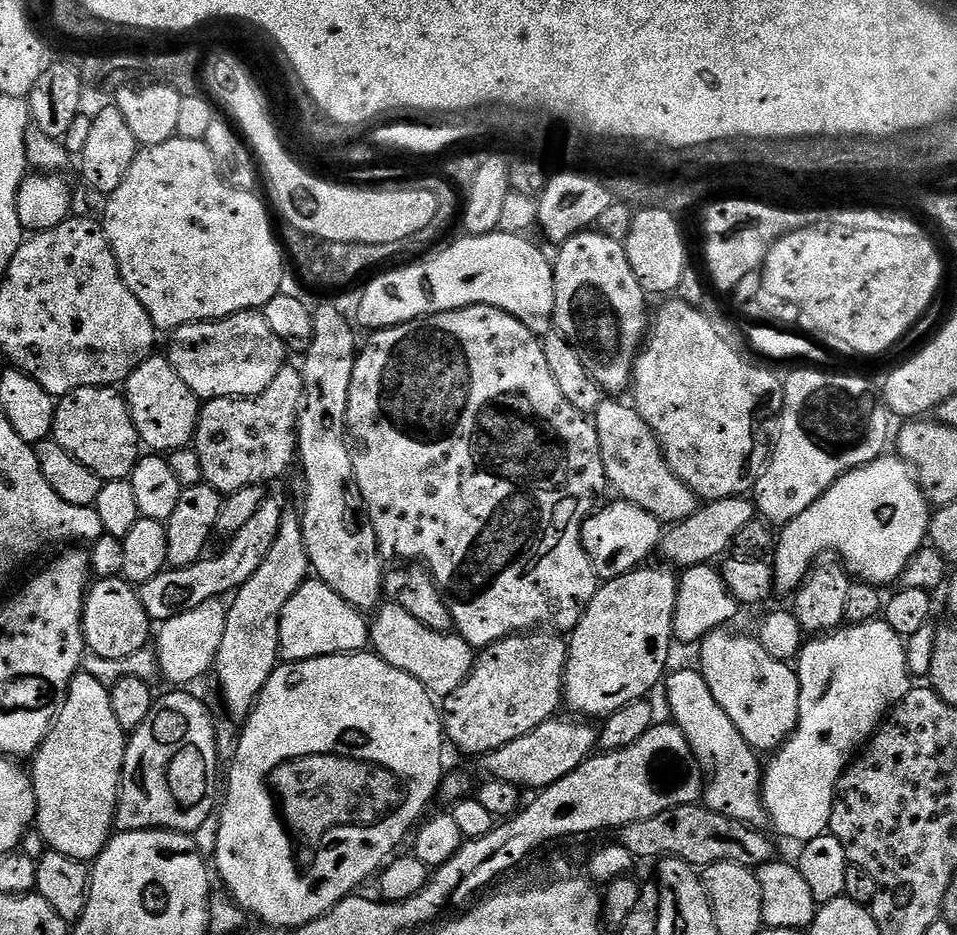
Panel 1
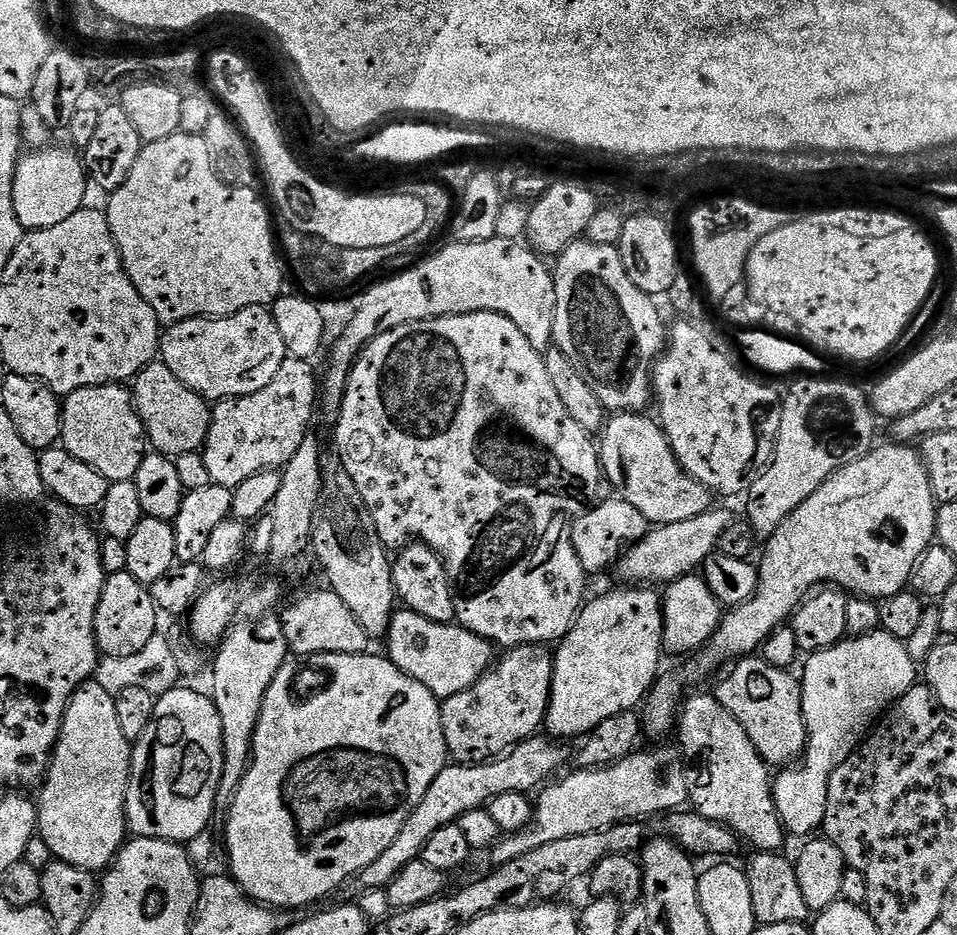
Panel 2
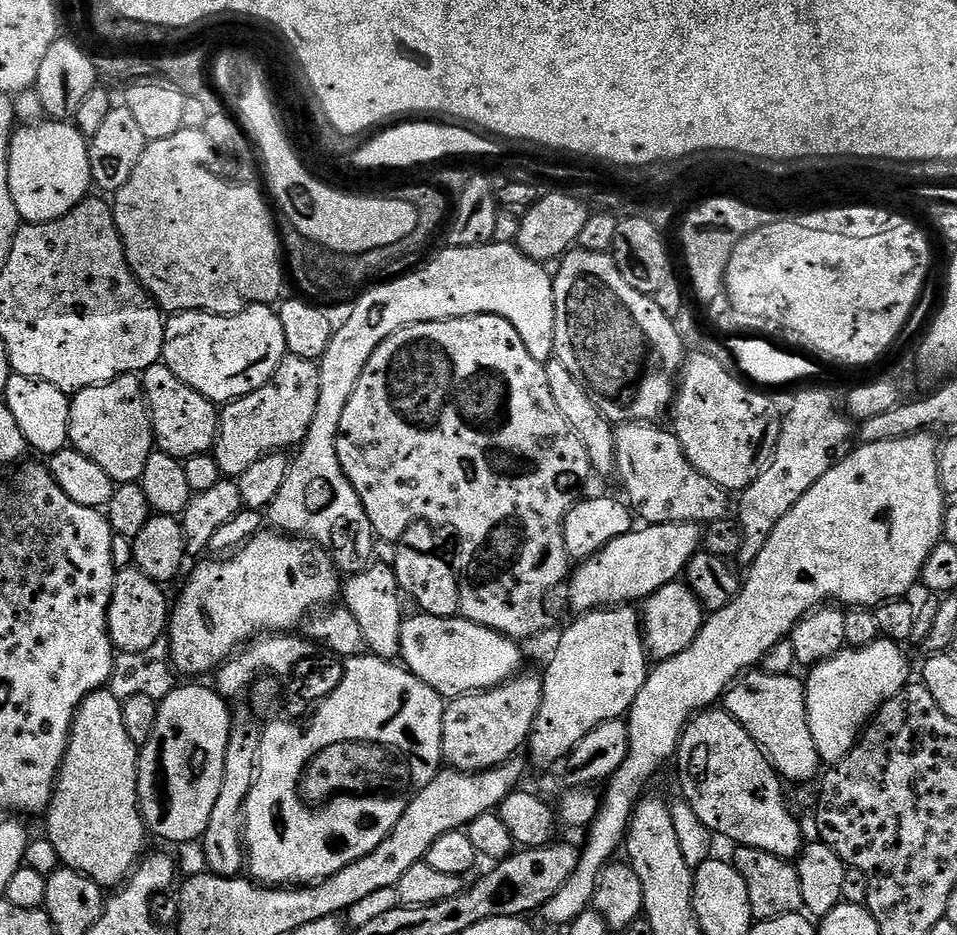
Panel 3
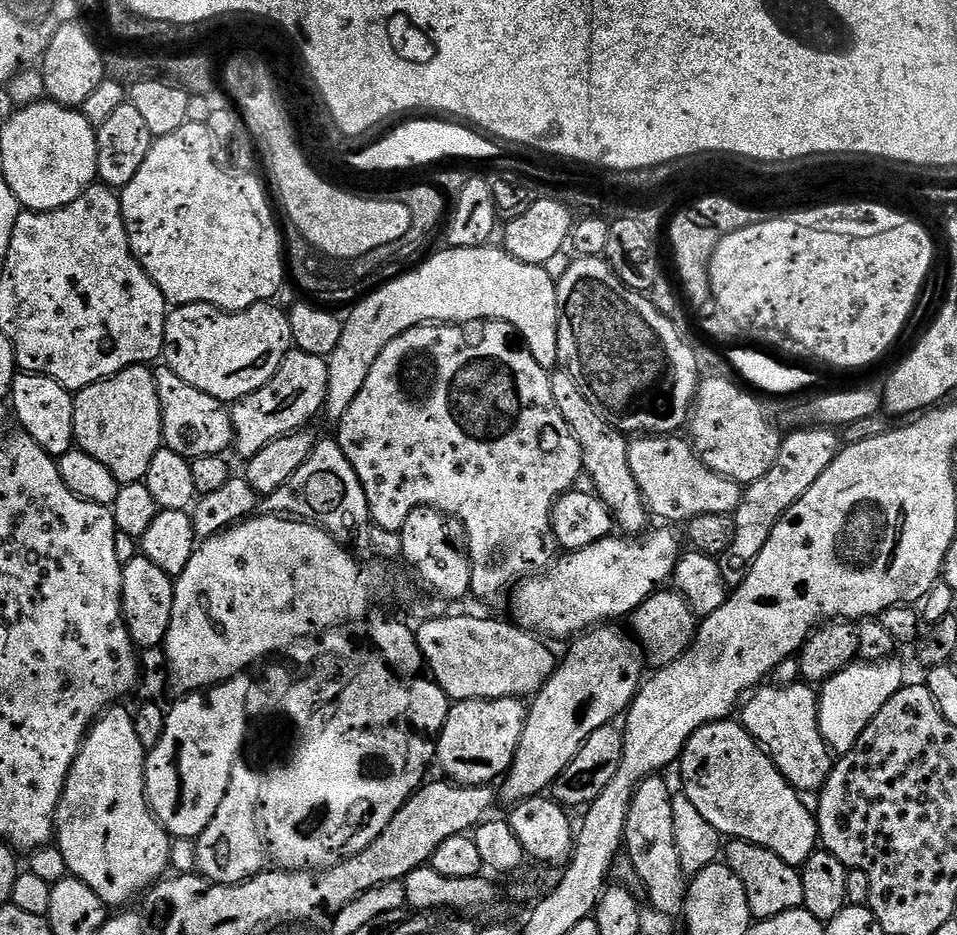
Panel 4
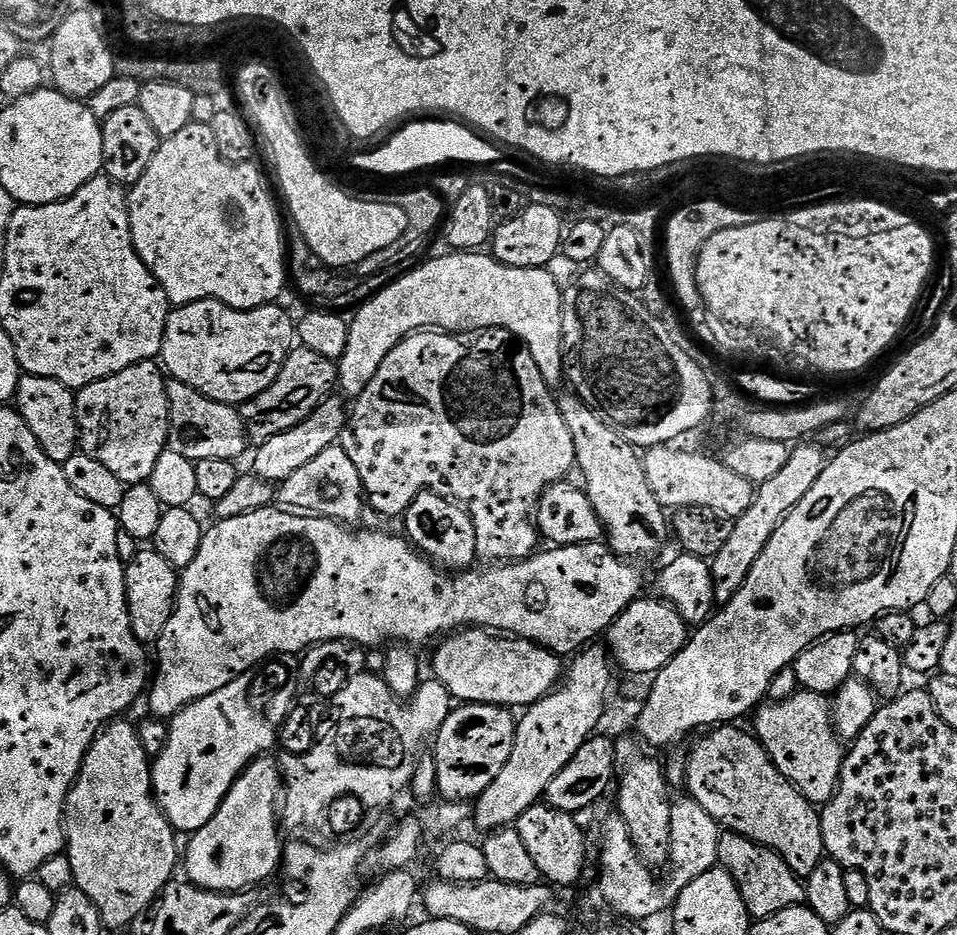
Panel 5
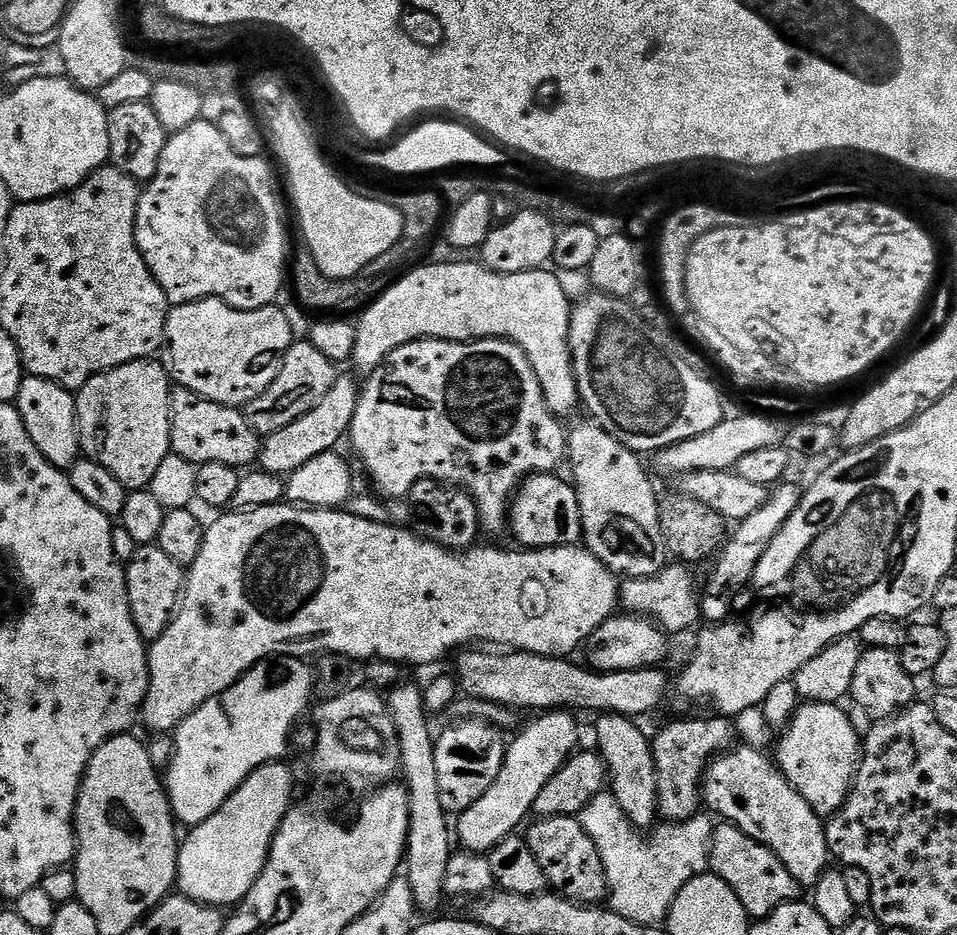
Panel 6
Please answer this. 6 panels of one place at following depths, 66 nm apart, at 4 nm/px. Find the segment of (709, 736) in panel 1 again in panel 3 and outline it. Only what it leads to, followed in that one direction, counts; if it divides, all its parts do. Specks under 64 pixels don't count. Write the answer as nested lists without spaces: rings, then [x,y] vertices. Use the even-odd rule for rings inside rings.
[[[705,710],[693,716],[680,736],[680,747],[674,757],[674,764],[680,767],[680,788],[684,791],[684,794],[682,794],[683,799],[693,808],[694,814],[701,819],[701,822],[707,826],[711,833],[719,834],[721,832],[726,839],[733,840],[733,845],[766,850],[766,854],[774,854],[778,858],[789,862],[795,861],[800,853],[804,851],[806,837],[804,837],[803,830],[800,829],[799,822],[796,821],[795,814],[788,809],[788,800],[784,797],[785,785],[774,770],[772,763],[768,761],[768,755],[756,745],[754,738],[750,738],[750,734],[746,734],[746,730],[731,714],[723,710]]]

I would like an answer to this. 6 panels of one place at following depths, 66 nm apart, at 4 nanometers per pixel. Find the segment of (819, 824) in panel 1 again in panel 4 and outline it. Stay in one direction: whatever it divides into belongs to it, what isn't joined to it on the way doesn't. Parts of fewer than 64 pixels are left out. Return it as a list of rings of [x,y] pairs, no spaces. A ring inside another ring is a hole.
[[[896,658],[853,662],[829,680],[825,680],[818,692],[818,722],[824,741],[833,753],[849,752],[854,742],[858,742],[862,730],[870,726],[874,714],[878,714],[878,710],[882,710],[882,706],[886,706],[886,702],[890,702],[890,698],[894,698],[894,694],[898,694],[898,690],[903,688],[905,683],[904,668]]]

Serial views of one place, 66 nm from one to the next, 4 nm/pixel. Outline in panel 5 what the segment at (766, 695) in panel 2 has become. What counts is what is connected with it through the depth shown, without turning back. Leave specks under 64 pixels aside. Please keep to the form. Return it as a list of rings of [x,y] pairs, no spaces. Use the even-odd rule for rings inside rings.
[[[798,690],[790,698],[777,702],[764,702],[755,709],[754,735],[768,751],[768,757],[786,779],[811,804],[823,806],[830,802],[840,784],[840,771],[846,755],[845,745],[836,735],[832,723],[832,704],[829,697]]]

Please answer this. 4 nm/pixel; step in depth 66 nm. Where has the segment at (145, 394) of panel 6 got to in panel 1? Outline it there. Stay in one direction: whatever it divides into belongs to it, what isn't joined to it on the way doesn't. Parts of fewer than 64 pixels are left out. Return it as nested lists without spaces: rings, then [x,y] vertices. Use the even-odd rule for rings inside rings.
[[[79,388],[70,394],[59,397],[56,400],[56,413],[54,414],[54,426],[52,427],[51,439],[66,450],[82,466],[94,470],[102,481],[127,480],[132,475],[134,466],[139,462],[142,455],[140,435],[132,421],[132,415],[128,409],[128,401],[124,398],[123,391],[111,388]]]

